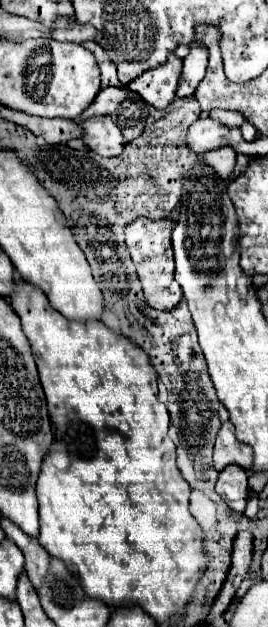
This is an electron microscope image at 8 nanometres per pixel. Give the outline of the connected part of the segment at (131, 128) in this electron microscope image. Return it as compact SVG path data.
M104 88L98 92L94 102L82 112L82 118L92 116L110 116L116 126L122 130L128 142L144 132L148 118L148 104L140 94L128 88Z

